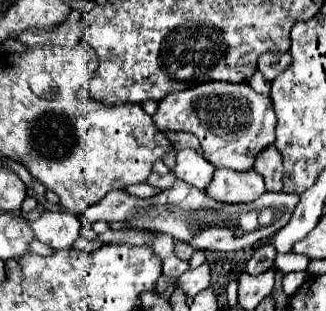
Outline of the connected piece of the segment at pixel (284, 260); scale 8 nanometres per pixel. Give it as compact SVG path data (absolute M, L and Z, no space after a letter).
M277 253L275 266L284 274L292 271L306 271L309 259L305 255Z

